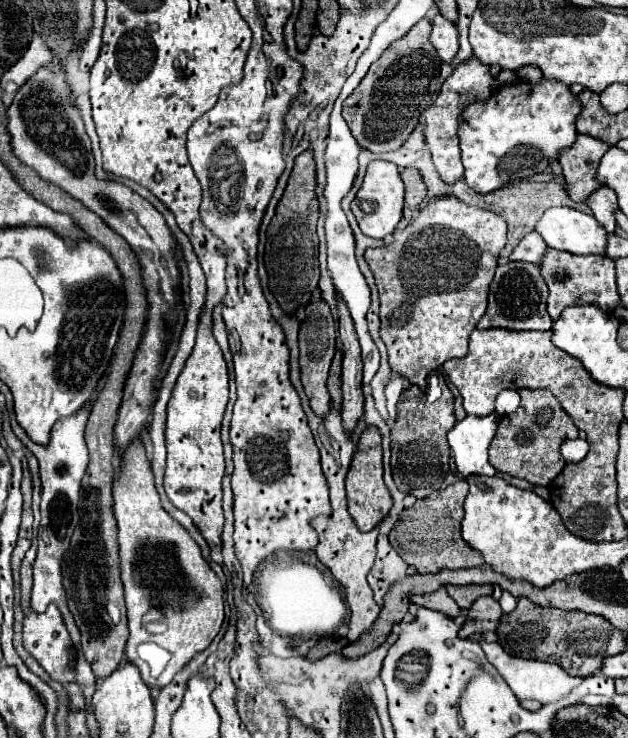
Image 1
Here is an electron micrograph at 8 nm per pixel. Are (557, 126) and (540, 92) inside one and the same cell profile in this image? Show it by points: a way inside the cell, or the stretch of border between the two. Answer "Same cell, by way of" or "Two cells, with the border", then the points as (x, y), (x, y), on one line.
Same cell, by way of (553, 109)

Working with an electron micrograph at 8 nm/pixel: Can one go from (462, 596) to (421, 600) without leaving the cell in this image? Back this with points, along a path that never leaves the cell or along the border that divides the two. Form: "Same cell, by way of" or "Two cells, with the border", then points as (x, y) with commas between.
Two cells, with the border (445, 586), (445, 589), (447, 590), (449, 597), (451, 597), (451, 599), (453, 599), (453, 601), (457, 603), (461, 610)

